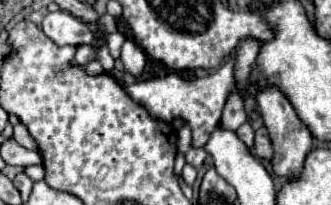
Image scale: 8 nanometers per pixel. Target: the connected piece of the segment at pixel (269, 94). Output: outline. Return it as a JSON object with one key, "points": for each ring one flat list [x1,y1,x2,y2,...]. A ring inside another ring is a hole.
{"points":[[274,85,258,87,256,103,258,103,258,109,260,109,260,117,264,119,264,125,270,133,270,139,272,139,272,145,274,145,274,159,272,159,274,173,282,175,282,177,296,177,302,171,304,159,306,159,306,155,312,147,312,135,310,135,308,127,298,119,288,97]]}

